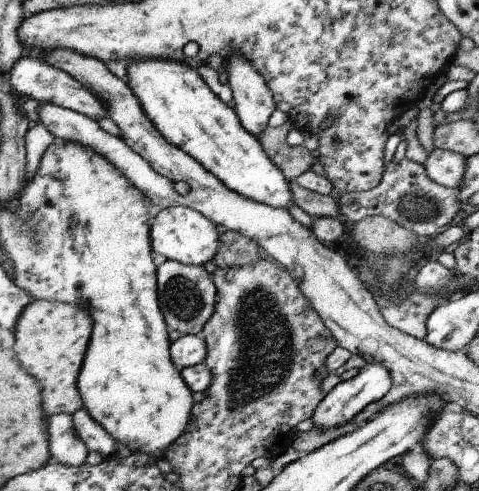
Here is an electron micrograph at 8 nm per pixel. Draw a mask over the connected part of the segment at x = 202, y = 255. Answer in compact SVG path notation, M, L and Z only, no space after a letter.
M174 205L161 209L152 220L149 225L149 239L151 249L156 254L185 265L203 266L207 260L212 260L219 235L215 224L204 218L202 213L182 205Z

